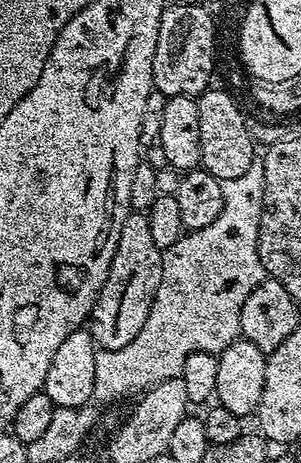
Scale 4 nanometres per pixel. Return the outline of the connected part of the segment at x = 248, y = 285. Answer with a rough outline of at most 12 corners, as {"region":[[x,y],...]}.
{"region":[[264,160],[214,224],[162,251],[146,324],[100,350],[97,403],[179,378],[241,337],[264,281]]}

